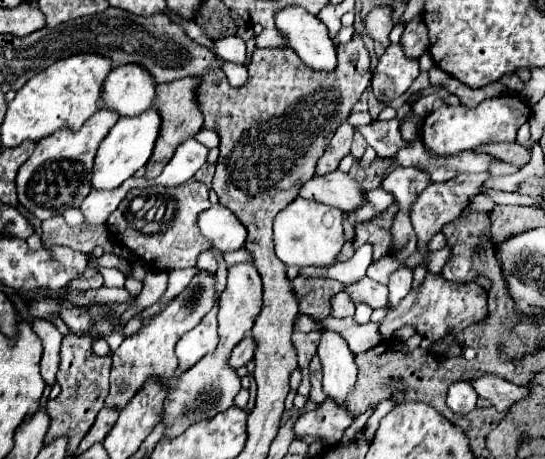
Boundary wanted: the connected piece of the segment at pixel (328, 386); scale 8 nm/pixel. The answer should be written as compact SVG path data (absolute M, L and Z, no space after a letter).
M323 330L317 346L317 356L323 364L323 390L329 398L345 406L345 398L355 386L357 366L345 338L337 332Z

